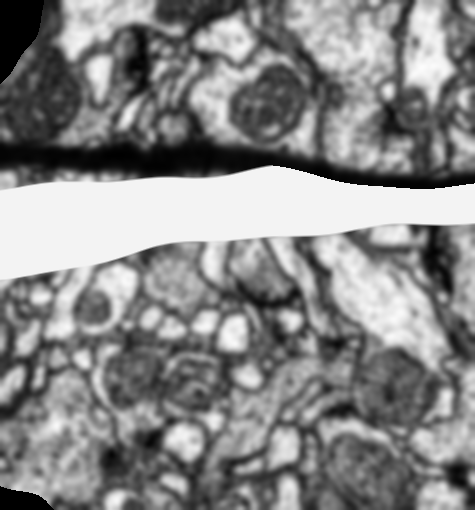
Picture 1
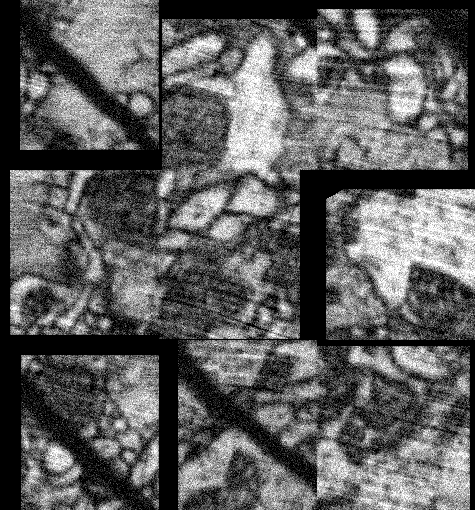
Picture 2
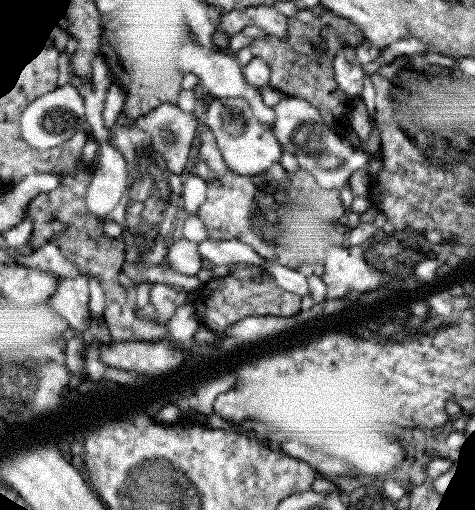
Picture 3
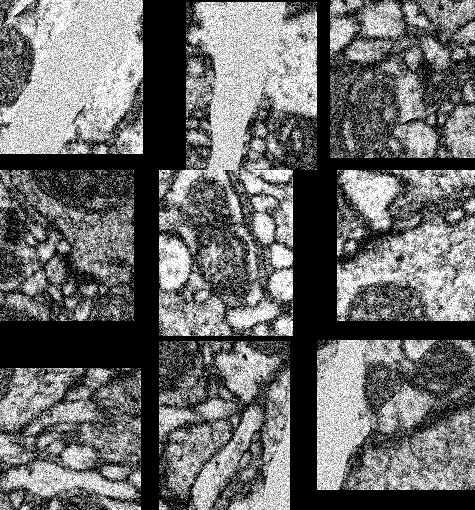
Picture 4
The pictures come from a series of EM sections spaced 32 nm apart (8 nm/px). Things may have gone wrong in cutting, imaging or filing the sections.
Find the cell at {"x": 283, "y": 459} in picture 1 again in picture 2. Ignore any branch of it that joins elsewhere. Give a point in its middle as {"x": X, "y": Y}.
{"x": 253, "y": 197}

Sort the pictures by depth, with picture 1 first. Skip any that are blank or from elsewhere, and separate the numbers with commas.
1, 4, 3, 2

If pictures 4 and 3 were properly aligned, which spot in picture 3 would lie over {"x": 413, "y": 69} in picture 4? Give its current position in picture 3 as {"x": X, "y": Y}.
{"x": 71, "y": 365}

